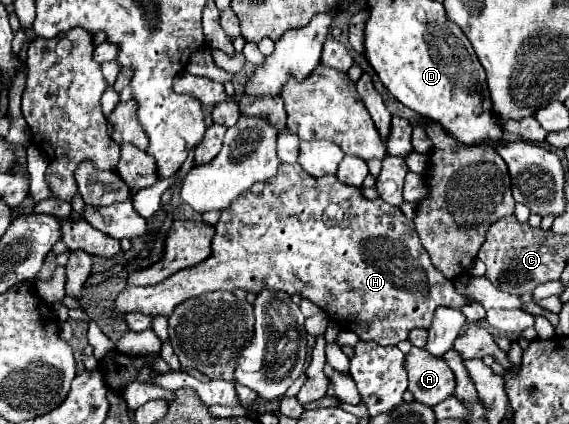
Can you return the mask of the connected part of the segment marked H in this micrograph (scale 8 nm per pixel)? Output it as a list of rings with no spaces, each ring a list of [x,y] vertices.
[[[281,164],[273,178],[253,184],[231,208],[221,212],[221,220],[215,226],[215,242],[211,244],[211,258],[207,258],[207,262],[181,270],[157,286],[127,286],[115,298],[113,312],[119,320],[133,312],[171,316],[175,306],[193,296],[215,290],[235,292],[237,288],[255,294],[263,288],[283,290],[291,296],[299,294],[327,310],[327,316],[339,328],[353,330],[361,340],[373,340],[381,346],[407,340],[413,328],[429,328],[439,306],[461,310],[467,304],[467,298],[455,290],[453,282],[435,270],[415,234],[413,222],[397,206],[383,200],[367,200],[361,188],[341,184],[337,176],[313,178],[299,164]]]

